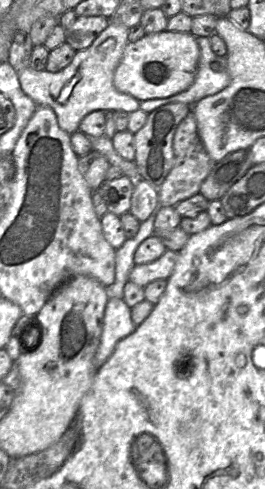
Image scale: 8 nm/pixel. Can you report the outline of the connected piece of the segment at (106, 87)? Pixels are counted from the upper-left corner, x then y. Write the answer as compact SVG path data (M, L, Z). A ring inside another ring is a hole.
M110 23L86 49L76 51L72 62L58 72L34 70L30 66L17 72L24 93L38 106L50 107L57 117L62 130L73 134L79 130L82 119L89 113L101 111L125 111L139 109L140 101L117 91L114 73L129 43L129 28L122 24Z

